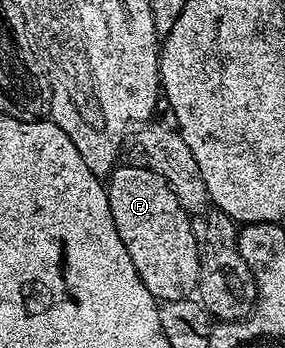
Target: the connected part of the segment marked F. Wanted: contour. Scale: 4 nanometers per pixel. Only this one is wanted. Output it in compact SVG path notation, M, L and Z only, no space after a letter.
M119 163L106 178L105 188L117 235L121 235L125 251L129 251L141 283L149 287L160 303L191 297L199 288L197 243L193 239L191 217L177 203L177 195L169 191L165 179L145 167Z

